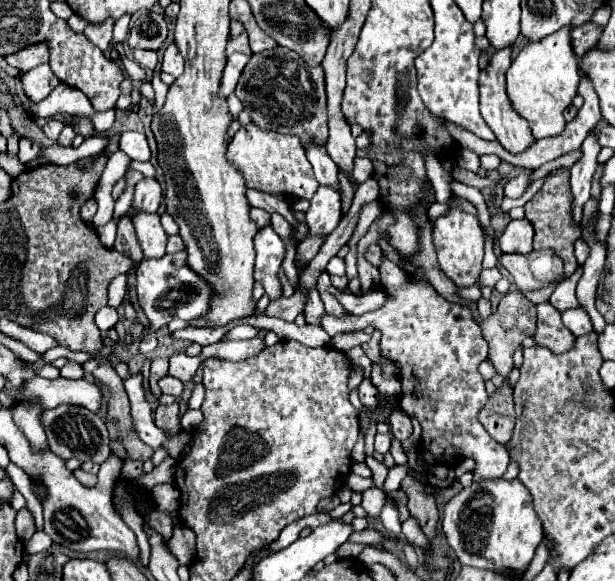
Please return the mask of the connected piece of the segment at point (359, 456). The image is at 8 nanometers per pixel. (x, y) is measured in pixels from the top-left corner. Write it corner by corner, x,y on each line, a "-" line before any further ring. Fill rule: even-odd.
359,421
359,437
352,449
352,460
354,462
364,462
366,455
365,455
365,438
364,433
361,425
361,421

